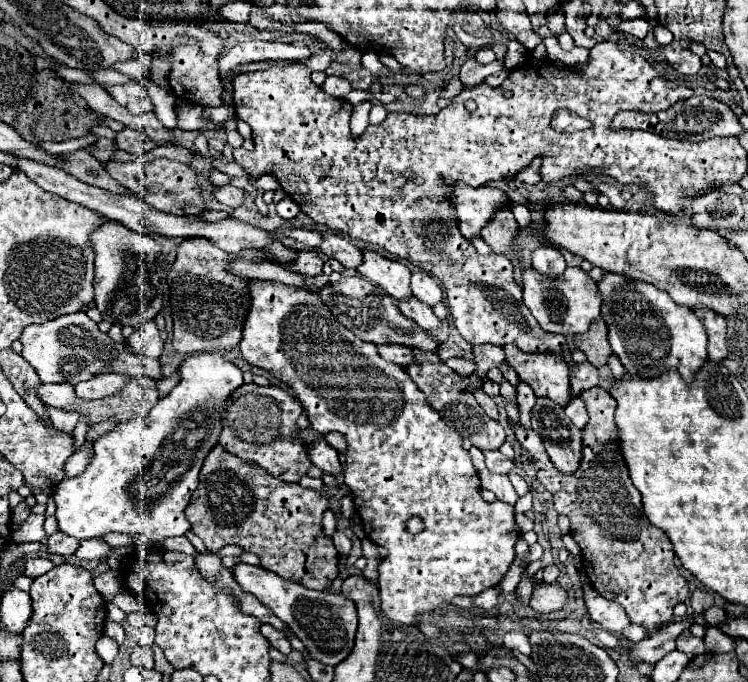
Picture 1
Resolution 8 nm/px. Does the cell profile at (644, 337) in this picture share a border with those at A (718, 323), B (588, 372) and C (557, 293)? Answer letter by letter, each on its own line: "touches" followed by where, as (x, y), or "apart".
A: touches (705, 330)
B: apart
C: touches (601, 299)

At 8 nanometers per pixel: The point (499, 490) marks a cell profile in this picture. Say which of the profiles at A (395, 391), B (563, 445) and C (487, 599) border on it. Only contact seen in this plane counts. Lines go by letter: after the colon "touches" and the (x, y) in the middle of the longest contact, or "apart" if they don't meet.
A: touches (504, 502)
B: apart
C: apart

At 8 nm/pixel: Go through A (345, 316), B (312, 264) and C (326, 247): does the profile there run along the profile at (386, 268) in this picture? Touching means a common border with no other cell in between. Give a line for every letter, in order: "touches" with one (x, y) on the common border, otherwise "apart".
A: touches (381, 288)
B: apart
C: touches (361, 258)

